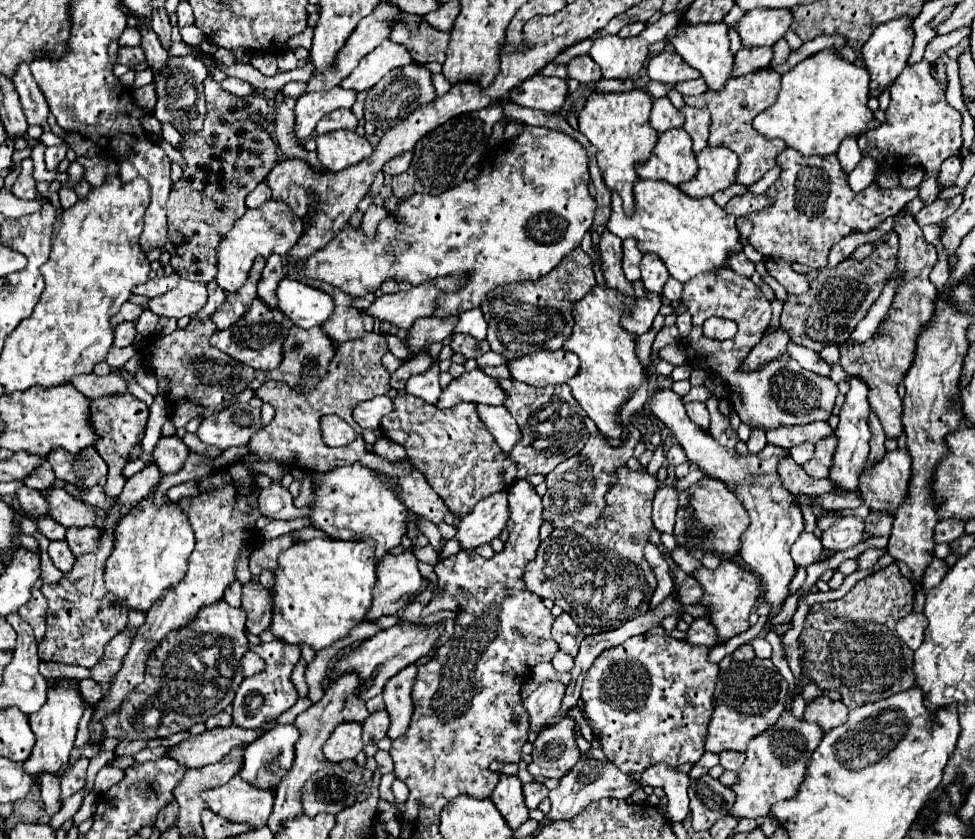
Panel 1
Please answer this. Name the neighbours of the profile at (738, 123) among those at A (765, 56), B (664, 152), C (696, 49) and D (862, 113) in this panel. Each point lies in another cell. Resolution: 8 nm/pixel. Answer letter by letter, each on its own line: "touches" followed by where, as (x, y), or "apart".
A: touches (752, 71)
B: apart
C: touches (721, 88)
D: touches (764, 109)

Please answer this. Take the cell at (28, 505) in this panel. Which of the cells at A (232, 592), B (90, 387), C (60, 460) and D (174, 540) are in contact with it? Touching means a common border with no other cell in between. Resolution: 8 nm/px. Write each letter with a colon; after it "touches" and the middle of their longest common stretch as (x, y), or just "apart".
A: apart
B: apart
C: apart
D: apart

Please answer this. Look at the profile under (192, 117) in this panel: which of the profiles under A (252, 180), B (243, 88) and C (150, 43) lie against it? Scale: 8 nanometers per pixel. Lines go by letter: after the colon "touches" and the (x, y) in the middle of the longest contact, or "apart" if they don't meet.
A: touches (206, 108)
B: apart
C: touches (163, 67)

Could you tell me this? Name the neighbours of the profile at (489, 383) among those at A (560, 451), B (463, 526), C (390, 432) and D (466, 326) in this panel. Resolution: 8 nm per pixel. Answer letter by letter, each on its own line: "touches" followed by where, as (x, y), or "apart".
A: touches (503, 391)
B: apart
C: touches (455, 405)
D: apart

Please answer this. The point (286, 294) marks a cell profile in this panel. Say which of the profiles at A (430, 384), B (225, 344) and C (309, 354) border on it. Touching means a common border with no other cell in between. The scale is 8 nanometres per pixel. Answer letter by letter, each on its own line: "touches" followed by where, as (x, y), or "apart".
A: apart
B: touches (286, 315)
C: touches (307, 328)

